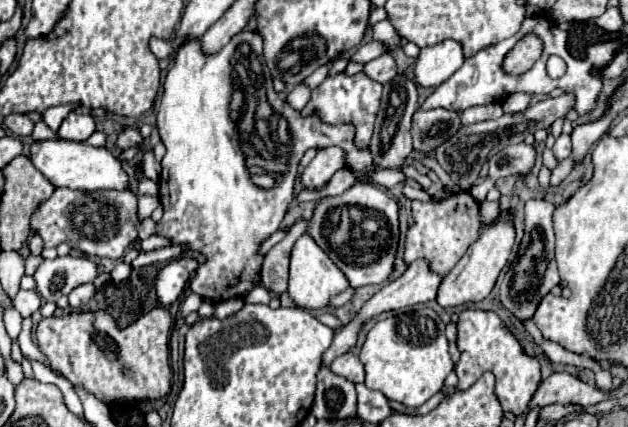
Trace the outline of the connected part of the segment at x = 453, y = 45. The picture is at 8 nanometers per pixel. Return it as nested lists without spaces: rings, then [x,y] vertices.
[[[444,40],[430,48],[420,48],[414,66],[414,82],[422,88],[436,88],[448,80],[462,64],[462,46],[454,40]]]

